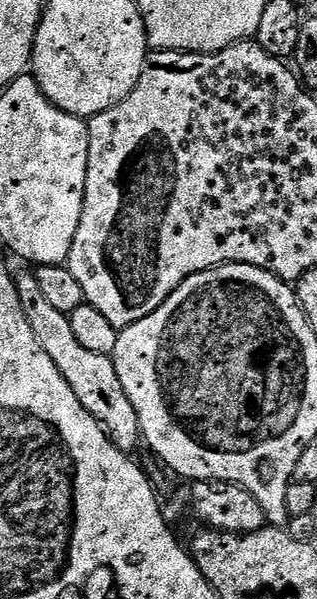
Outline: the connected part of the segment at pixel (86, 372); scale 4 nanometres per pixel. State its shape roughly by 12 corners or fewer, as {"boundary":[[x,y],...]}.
{"boundary":[[36,274],[16,276],[22,311],[83,408],[121,450],[141,443],[114,358],[77,341]]}

